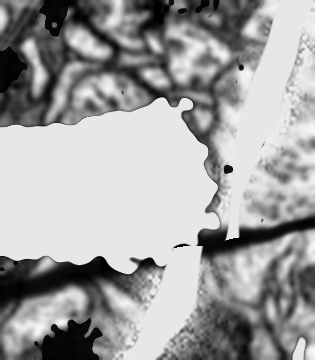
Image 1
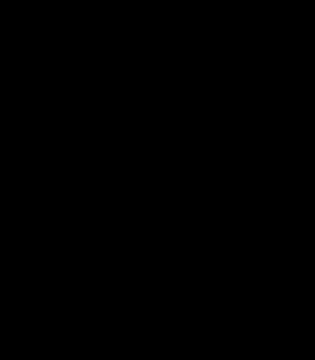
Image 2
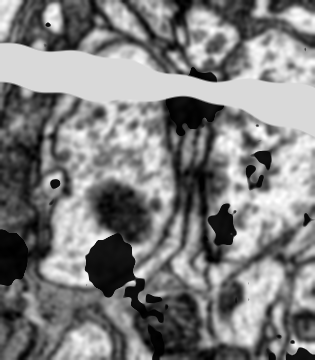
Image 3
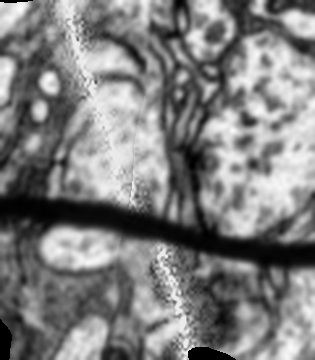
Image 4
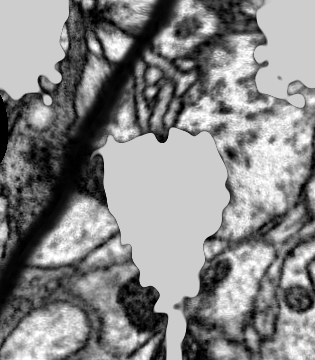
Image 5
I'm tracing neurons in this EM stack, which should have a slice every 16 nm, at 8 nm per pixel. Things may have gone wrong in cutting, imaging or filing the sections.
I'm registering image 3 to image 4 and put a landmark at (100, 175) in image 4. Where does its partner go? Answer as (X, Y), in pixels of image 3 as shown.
(86, 143)

